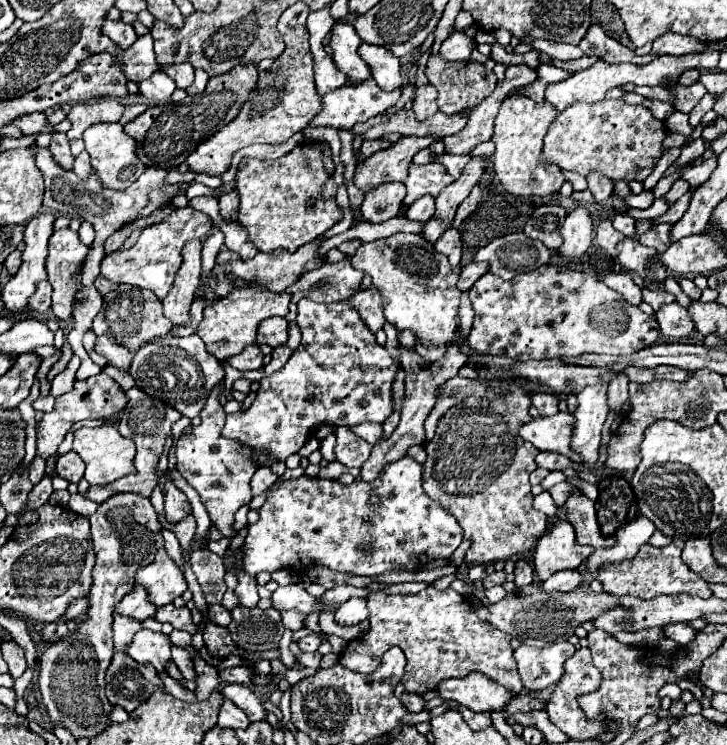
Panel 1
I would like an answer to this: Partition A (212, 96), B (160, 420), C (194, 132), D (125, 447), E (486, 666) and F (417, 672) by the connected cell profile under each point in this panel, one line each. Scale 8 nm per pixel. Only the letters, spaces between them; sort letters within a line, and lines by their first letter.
A C
B
D
E F

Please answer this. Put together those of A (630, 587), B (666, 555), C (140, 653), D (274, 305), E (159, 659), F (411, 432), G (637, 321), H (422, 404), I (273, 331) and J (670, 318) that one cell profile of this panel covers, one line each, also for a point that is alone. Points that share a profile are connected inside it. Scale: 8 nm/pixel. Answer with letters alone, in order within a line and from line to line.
A B
C E
D
F H
G
I
J

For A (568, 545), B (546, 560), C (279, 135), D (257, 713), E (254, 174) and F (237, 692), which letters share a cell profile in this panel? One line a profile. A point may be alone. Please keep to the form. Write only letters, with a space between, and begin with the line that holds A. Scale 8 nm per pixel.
A B
C
D F
E

